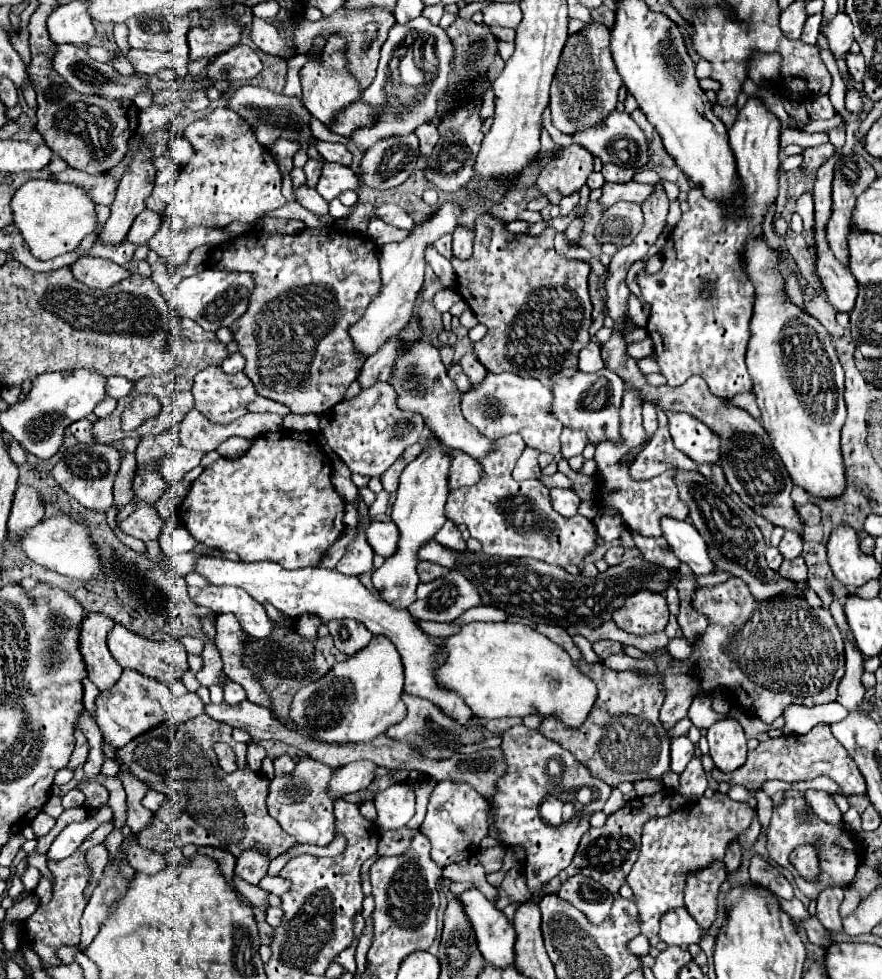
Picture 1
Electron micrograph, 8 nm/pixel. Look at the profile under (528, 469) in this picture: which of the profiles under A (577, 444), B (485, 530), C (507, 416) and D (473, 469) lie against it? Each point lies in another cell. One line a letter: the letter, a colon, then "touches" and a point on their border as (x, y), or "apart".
A: apart
B: touches (513, 468)
C: touches (534, 448)
D: apart

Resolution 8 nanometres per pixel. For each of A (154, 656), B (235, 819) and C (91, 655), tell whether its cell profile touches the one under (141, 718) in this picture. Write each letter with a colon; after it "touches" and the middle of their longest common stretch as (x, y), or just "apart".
A: touches (146, 675)
B: touches (143, 732)
C: touches (114, 683)

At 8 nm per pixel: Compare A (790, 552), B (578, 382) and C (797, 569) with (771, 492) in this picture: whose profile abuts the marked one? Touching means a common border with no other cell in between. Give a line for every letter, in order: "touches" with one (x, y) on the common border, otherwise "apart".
A: touches (794, 531)
B: touches (616, 373)
C: apart

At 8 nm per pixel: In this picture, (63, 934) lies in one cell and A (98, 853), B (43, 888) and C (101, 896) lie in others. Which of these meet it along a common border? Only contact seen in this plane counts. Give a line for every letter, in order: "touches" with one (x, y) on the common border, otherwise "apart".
A: touches (89, 877)
B: touches (50, 899)
C: touches (79, 922)

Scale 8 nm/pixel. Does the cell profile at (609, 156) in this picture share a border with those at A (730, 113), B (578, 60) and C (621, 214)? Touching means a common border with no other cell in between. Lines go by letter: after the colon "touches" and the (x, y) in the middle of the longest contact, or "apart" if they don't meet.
A: apart
B: touches (593, 124)
C: apart

